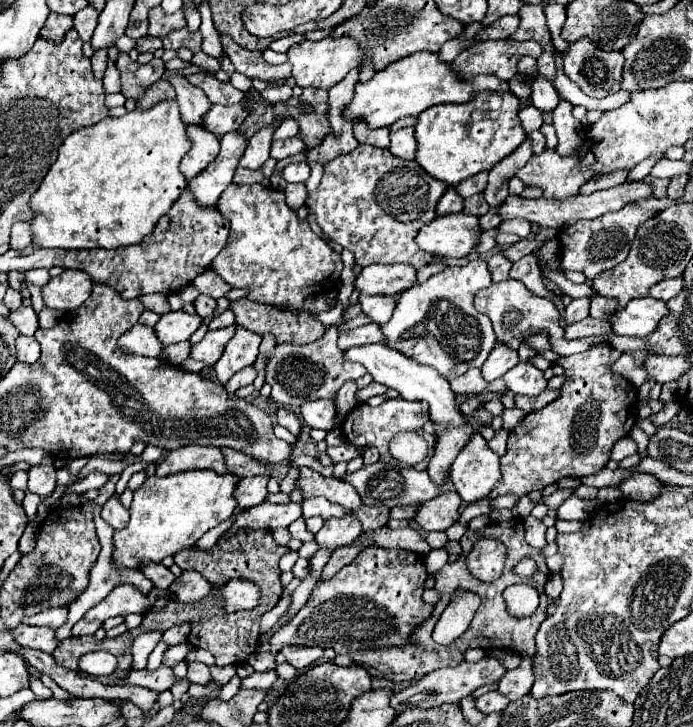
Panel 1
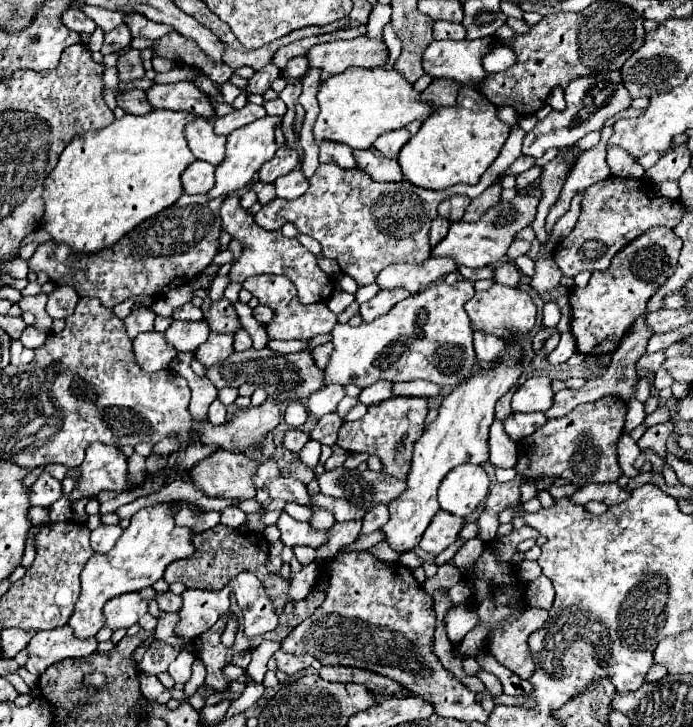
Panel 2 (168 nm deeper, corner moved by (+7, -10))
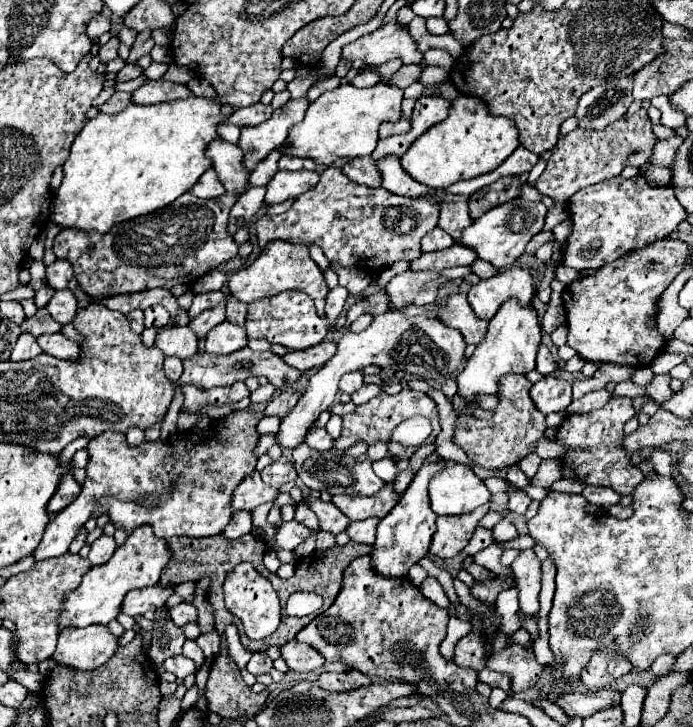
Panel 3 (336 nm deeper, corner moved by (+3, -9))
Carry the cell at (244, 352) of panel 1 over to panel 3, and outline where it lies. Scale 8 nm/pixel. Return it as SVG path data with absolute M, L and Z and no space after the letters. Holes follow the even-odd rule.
M229 297L229 309L227 309L227 319L231 323L237 323L237 325L243 325L245 323L245 315L247 315L247 305L241 305L237 301L233 301Z

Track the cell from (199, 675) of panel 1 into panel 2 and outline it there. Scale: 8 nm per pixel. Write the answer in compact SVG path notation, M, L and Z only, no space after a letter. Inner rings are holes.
M181 650L179 656L177 656L177 660L171 662L171 666L169 666L167 672L175 678L177 684L187 684L189 682L193 660L195 660L195 656L189 650Z

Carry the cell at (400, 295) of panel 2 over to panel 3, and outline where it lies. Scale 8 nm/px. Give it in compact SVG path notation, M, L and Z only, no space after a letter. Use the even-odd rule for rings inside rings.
M453 267L443 271L405 271L401 275L395 275L385 287L387 295L391 297L389 307L397 309L409 303L433 303L437 299L439 285L463 277L465 273L471 273L471 267Z

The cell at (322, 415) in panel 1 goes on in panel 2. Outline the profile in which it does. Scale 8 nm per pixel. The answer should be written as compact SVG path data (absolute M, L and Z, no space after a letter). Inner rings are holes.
M331 384L331 386L325 386L323 390L315 392L309 402L307 402L307 410L309 410L309 416L313 420L321 420L325 414L329 412L335 412L335 406L339 404L339 400L345 396L343 392L343 386L339 384Z

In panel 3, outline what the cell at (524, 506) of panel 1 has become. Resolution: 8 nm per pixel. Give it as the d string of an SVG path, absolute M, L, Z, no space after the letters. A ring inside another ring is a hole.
M585 487L583 493L581 493L587 503L591 505L597 505L597 507L611 507L615 505L621 497L617 497L617 493L613 493L613 489L603 489L603 487Z

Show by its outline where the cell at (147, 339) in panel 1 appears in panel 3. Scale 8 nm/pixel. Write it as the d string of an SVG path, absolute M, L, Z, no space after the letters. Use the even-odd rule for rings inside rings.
M173 327L157 335L155 347L163 351L165 357L179 357L189 359L193 353L199 351L197 347L197 335L189 327Z

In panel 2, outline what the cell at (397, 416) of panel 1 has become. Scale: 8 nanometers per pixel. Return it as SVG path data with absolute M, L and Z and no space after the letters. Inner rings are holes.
M393 396L379 406L369 406L367 414L361 420L355 422L343 422L339 428L337 444L347 452L365 452L375 454L381 458L383 472L391 474L399 480L405 480L409 468L411 468L411 456L413 456L413 444L423 434L423 422L427 416L427 400L425 398L407 398L407 396ZM403 442L405 448L401 452L395 452L395 444Z

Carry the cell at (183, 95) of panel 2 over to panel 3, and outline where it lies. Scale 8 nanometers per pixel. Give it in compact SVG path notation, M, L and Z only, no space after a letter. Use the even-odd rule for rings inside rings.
M157 79L157 81L147 81L141 87L137 87L131 95L131 103L153 105L153 103L165 103L165 101L185 99L185 97L191 97L191 91L185 85Z

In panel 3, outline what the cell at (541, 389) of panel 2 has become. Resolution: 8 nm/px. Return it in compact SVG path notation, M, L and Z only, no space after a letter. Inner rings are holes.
M543 377L531 387L531 399L541 413L565 411L565 407L573 401L571 383L559 377Z

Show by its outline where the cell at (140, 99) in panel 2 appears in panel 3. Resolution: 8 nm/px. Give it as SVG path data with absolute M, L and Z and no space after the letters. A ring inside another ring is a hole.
M113 93L109 97L109 101L105 101L99 107L99 113L117 113L121 109L125 109L131 103L131 95L129 93Z

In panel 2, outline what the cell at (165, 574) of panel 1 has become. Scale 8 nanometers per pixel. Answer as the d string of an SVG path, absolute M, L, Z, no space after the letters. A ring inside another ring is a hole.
M163 592L163 594L157 594L155 596L159 608L163 612L177 612L181 608L181 596L173 594L173 592Z

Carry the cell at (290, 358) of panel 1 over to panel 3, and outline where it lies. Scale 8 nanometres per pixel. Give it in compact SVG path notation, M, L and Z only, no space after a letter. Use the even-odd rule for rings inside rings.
M249 347L245 349L239 349L237 353L229 353L229 355L209 355L209 353L195 353L193 357L185 359L183 361L183 375L181 375L181 383L191 383L195 387L205 387L205 389L211 389L211 387L219 387L219 385L233 385L235 381L245 381L247 377L255 375L263 375L267 377L277 389L285 389L289 385L293 385L299 377L301 377L301 371L285 365L285 361L277 355L273 355L271 351L265 351L265 353L255 353L251 351Z

